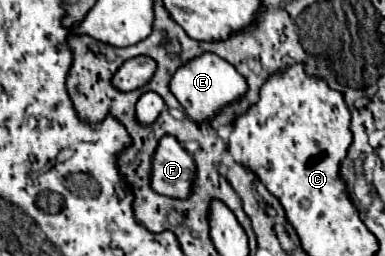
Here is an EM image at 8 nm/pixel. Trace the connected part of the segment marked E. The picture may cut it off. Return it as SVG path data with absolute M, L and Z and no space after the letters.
M202 53L198 57L186 61L186 65L180 65L176 69L176 73L170 79L170 91L180 101L186 115L200 123L200 121L212 119L224 105L228 105L230 101L236 101L240 95L244 95L246 79L222 57L218 57L214 53Z

